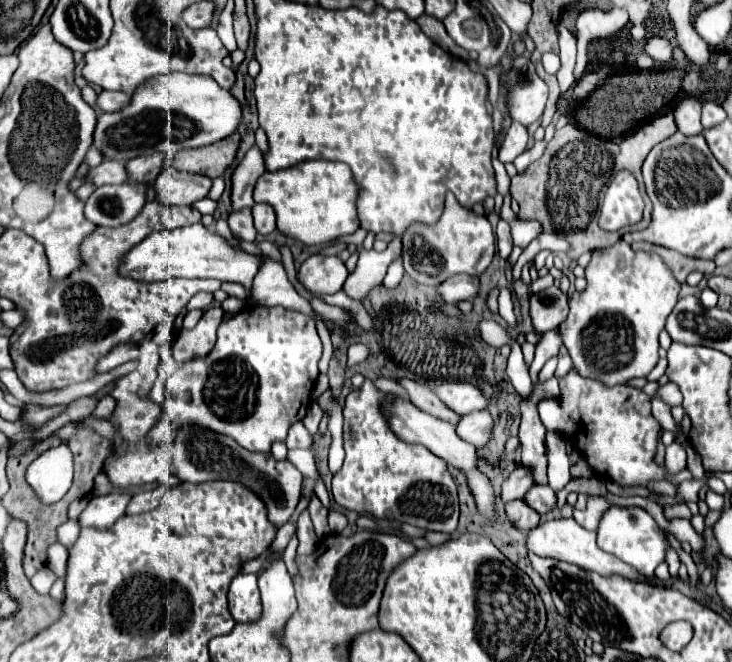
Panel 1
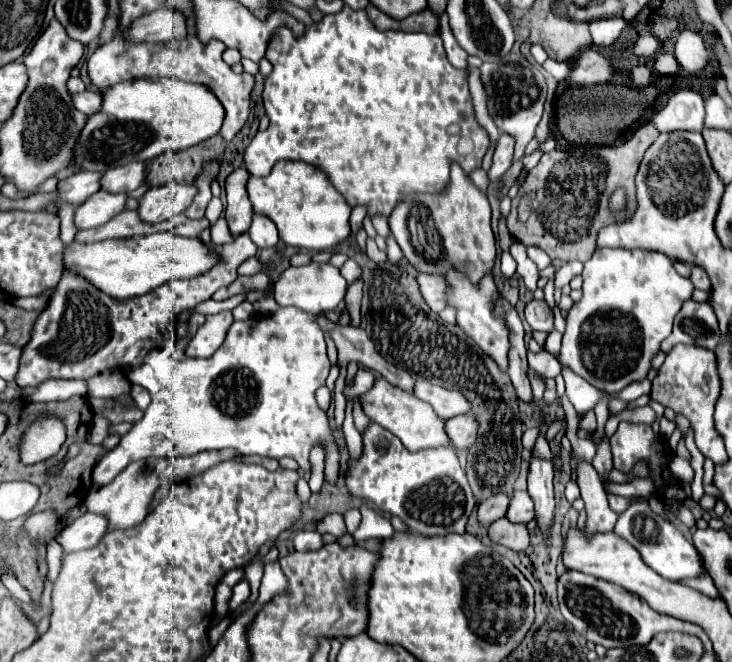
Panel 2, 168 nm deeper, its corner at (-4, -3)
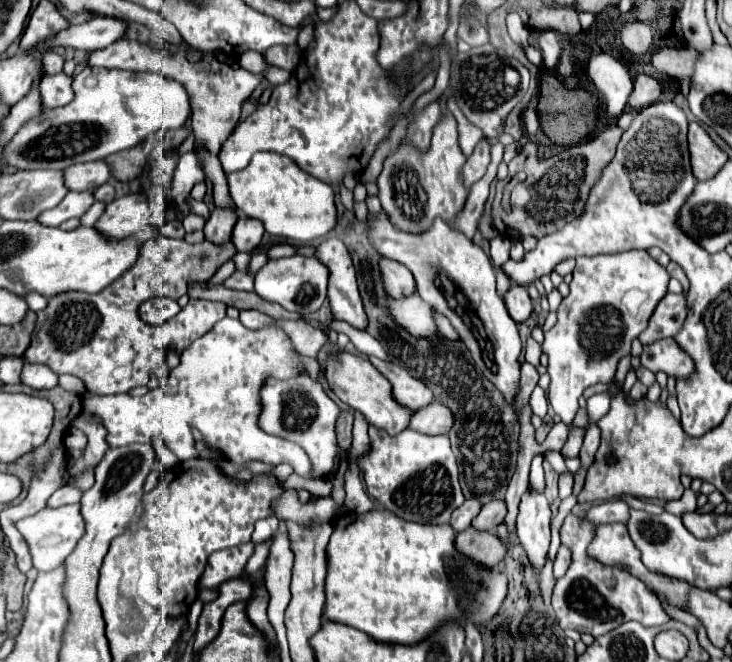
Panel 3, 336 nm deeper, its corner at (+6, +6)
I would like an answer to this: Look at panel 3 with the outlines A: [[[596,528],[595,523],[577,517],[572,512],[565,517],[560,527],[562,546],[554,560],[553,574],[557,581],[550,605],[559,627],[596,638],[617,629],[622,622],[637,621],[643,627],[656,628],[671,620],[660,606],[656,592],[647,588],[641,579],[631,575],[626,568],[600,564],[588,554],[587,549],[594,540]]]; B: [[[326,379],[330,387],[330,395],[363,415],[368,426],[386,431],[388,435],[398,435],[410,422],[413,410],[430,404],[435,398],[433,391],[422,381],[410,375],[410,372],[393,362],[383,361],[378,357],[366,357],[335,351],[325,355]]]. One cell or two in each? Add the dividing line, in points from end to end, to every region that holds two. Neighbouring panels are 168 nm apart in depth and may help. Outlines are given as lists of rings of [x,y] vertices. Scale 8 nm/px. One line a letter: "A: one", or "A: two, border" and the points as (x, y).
A: two, border (562, 545), (569, 551), (570, 562), (565, 572), (557, 580)
B: two, border (368, 357), (369, 362), (390, 383), (390, 394), (392, 397), (407, 409), (412, 410)

